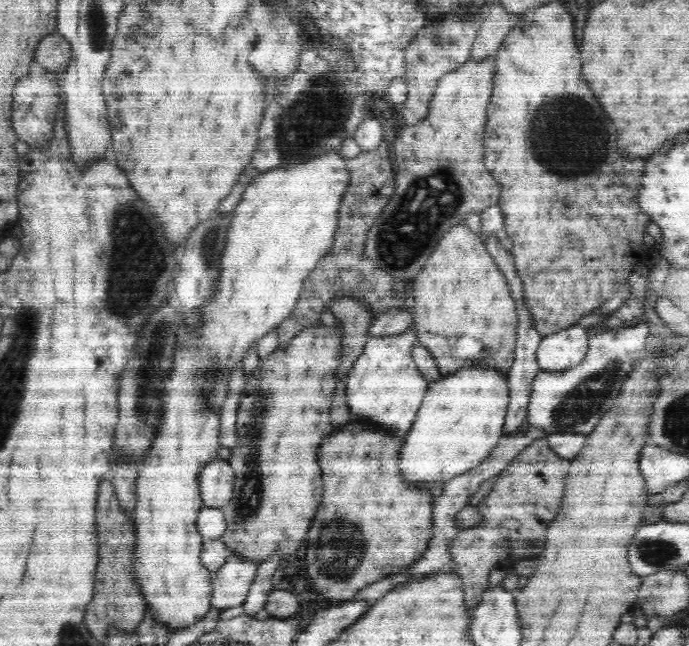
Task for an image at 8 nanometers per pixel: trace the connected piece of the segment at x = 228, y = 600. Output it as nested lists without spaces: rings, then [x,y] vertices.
[[[230,555],[226,562],[214,572],[211,580],[214,586],[211,609],[222,613],[240,609],[256,578],[257,568],[258,564],[255,562]]]

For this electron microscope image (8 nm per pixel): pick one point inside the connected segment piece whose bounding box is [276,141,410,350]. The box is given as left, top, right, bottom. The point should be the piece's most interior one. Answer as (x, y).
(343, 272)

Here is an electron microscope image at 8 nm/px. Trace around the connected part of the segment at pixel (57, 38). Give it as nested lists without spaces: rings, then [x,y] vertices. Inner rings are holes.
[[[54,32],[40,41],[35,50],[33,64],[52,73],[64,75],[67,66],[74,60],[72,44],[63,35]]]

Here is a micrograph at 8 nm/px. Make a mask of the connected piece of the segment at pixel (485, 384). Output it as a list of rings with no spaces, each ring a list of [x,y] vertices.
[[[466,367],[430,382],[416,414],[416,422],[404,436],[400,470],[412,484],[446,484],[480,466],[496,448],[510,402],[508,379],[496,369]]]

